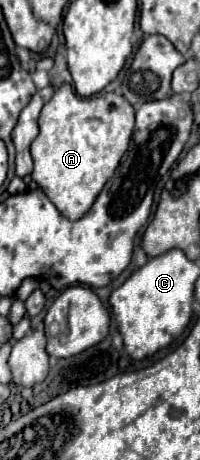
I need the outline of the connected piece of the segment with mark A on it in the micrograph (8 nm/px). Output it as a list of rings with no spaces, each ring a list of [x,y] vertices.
[[[64,83],[42,107],[38,127],[40,133],[30,145],[34,159],[32,179],[66,217],[80,219],[92,207],[104,183],[114,175],[130,145],[134,109],[122,95],[112,91],[80,99]]]

